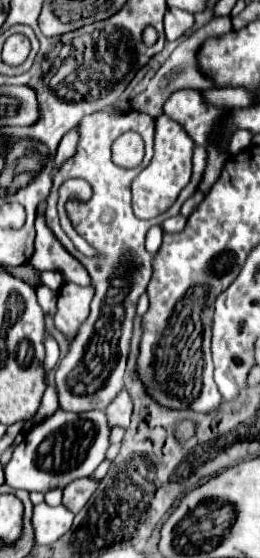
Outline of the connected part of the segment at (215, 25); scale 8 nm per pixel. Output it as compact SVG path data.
M214 17L210 23L206 23L204 27L196 29L192 35L188 35L188 37L174 49L174 53L168 57L168 61L158 69L158 73L152 77L148 89L130 101L132 109L142 111L142 113L148 113L150 117L158 117L158 115L162 115L162 101L164 101L166 97L170 97L170 93L174 93L174 91L178 91L178 89L198 89L198 91L210 89L212 83L198 73L196 53L198 53L198 49L200 49L200 43L202 43L206 37L224 35L224 33L228 33L228 31L232 31L230 17Z

